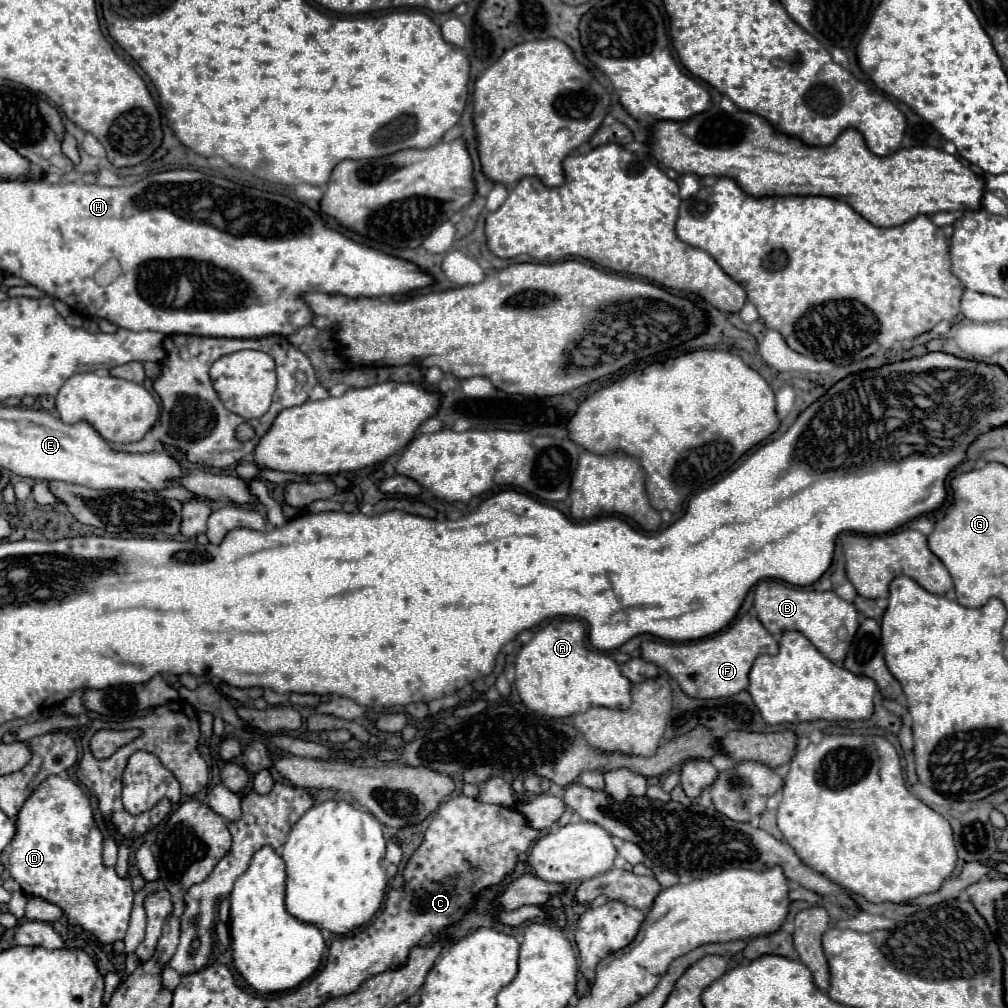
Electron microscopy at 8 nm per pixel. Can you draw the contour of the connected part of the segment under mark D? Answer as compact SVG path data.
M53 775L47 781L43 781L39 789L33 791L33 795L25 801L25 805L17 815L17 833L11 841L9 871L11 877L21 885L25 895L41 897L61 907L69 925L79 925L81 929L93 933L101 945L111 945L125 937L135 893L131 887L131 875L127 873L125 877L119 877L115 873L115 867L105 867L101 853L103 853L103 833L95 825L89 797L75 781Z

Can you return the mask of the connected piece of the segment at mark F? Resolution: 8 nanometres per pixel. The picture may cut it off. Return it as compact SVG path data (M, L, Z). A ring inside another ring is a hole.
M743 615L729 629L693 643L673 643L648 640L641 643L641 657L665 667L665 671L679 683L685 695L695 699L725 699L737 695L749 685L749 669L755 657L761 654L776 655L778 642L761 625L757 617Z

